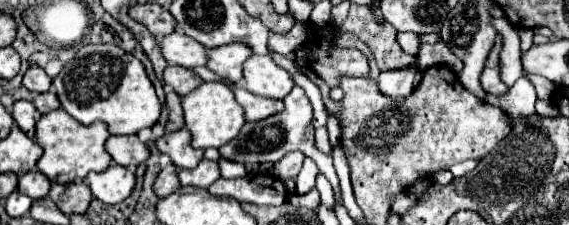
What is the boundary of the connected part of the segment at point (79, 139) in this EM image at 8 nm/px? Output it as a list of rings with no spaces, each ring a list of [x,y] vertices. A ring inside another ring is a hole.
[[[62,107],[50,111],[40,117],[36,125],[36,143],[44,149],[42,159],[38,159],[36,167],[52,181],[52,183],[74,183],[86,179],[90,171],[106,171],[112,163],[112,157],[104,149],[106,139],[110,137],[108,125],[96,121],[88,127],[82,127],[74,117],[70,117]]]

